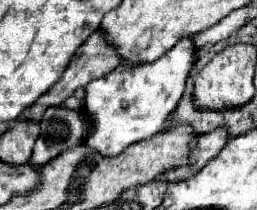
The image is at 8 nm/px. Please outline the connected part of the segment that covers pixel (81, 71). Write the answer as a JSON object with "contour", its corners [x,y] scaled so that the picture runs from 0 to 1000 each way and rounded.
{"contour":[[[393,143],[354,162],[323,219],[307,219],[307,248],[276,276],[276,305],[261,314],[261,343],[245,343],[230,400],[183,438],[183,457],[152,467],[144,495],[191,514],[198,495],[245,495],[300,419],[339,410],[354,381],[409,362],[416,343],[447,333],[463,295],[463,248],[440,210],[424,210]]]}

